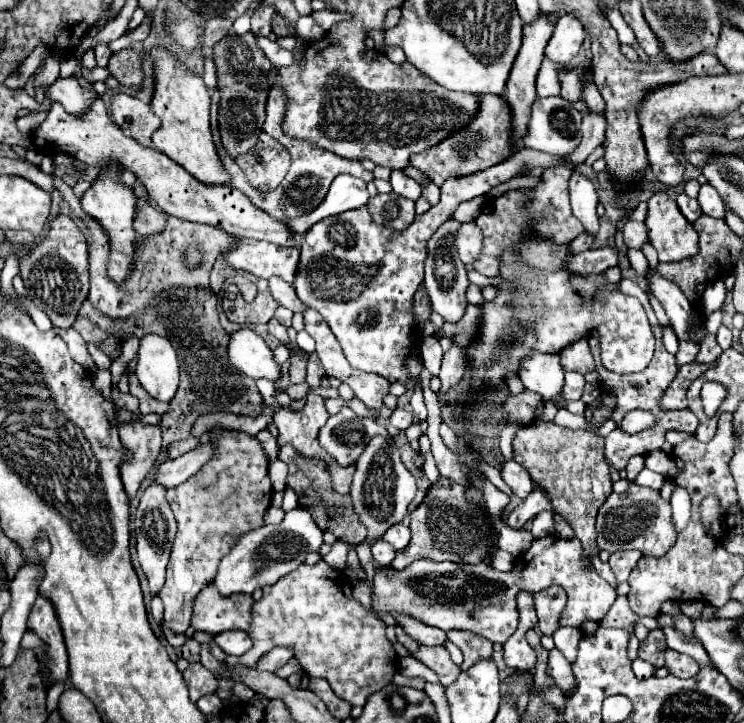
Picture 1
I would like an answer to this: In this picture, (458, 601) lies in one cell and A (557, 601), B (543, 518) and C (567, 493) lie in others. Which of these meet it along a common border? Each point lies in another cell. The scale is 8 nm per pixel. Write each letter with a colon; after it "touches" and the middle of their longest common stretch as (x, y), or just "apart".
A: touches (562, 590)
B: touches (544, 535)
C: touches (582, 546)

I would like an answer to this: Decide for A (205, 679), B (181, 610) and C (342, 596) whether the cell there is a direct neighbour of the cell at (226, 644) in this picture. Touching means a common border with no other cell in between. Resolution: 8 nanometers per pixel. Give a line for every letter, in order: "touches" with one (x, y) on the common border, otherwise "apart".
A: apart
B: apart
C: touches (248, 649)

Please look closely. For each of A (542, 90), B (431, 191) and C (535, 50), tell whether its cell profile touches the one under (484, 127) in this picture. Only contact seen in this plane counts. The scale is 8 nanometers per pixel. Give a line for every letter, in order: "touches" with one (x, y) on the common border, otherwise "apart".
A: apart
B: touches (433, 182)
C: touches (512, 119)

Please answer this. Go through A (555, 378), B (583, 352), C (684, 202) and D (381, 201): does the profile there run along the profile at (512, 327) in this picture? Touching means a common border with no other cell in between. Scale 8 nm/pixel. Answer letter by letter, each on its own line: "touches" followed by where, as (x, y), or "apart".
A: touches (539, 351)
B: touches (573, 342)
C: apart
D: apart

